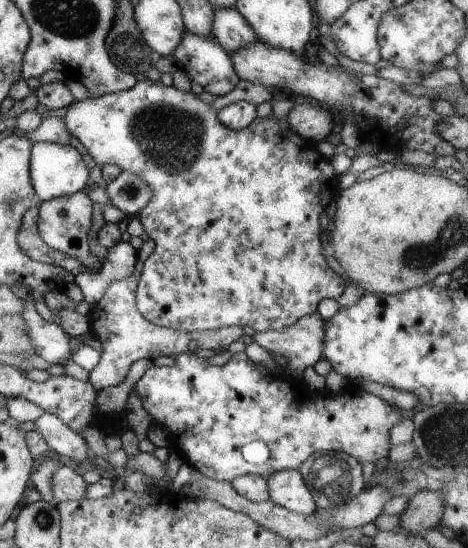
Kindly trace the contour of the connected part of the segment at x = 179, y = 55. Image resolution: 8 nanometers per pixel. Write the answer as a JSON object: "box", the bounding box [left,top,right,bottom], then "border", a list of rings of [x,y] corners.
{"box":[171,31,240,96],"border":[[[186,31],[171,56],[177,61],[178,68],[185,71],[192,82],[199,83],[204,91],[214,95],[223,96],[229,93],[240,80],[234,71],[229,53],[224,51],[212,37]]]}

